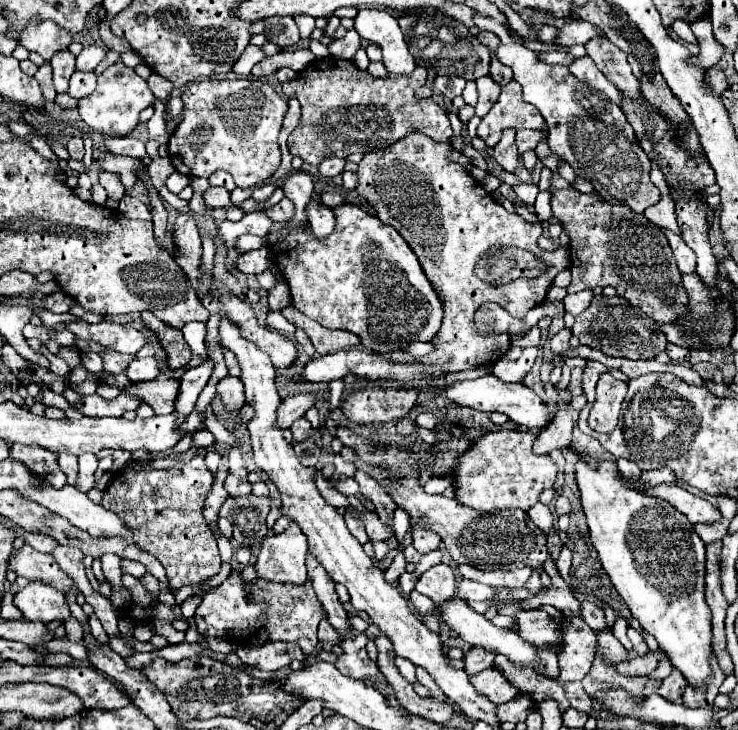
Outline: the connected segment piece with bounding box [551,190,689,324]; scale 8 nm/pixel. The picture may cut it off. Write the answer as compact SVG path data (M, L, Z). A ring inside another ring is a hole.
M577 190L553 192L551 206L553 206L553 216L565 226L565 232L571 238L569 252L571 252L573 282L567 288L569 294L575 294L581 290L613 286L621 298L625 298L629 304L641 308L647 316L651 316L659 324L675 322L679 318L679 314L689 306L689 296L681 284L681 272L675 264L669 242L665 240L665 234L661 232L661 228L655 226L653 222L649 222L643 214L633 212L625 204L609 204L607 200L599 198L597 194L581 194Z

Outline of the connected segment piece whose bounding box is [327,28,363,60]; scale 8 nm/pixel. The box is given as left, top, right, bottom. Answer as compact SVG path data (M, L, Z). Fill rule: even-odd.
M351 28L351 30L347 30L345 38L341 38L341 40L333 40L327 48L329 48L331 56L335 56L335 58L343 58L343 60L351 60L361 44L363 44L361 36L357 34L355 28Z

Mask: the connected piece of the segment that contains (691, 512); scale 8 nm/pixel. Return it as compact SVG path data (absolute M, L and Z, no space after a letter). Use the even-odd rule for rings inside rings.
M621 476L621 480L625 480L625 484L629 484L629 488L633 488L645 496L653 496L653 498L661 498L661 500L669 502L675 510L685 514L691 524L713 524L713 522L721 520L721 512L717 508L713 508L707 500L687 492L685 488L681 488L677 484L659 484L655 488L645 488L639 478Z

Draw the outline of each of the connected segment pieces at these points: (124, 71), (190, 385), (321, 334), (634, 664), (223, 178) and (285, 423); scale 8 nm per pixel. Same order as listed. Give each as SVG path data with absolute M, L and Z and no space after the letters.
M123 62L109 66L99 78L97 88L91 96L79 100L79 114L83 122L99 134L105 136L127 136L135 130L139 122L139 112L153 106L153 92L149 90L147 82L135 74L133 68L127 68Z
M213 360L203 362L197 368L189 368L183 378L179 380L179 394L175 400L175 412L177 416L189 416L189 412L193 412L197 396L201 394L203 386L209 382L209 376L213 372Z
M289 306L281 312L293 326L301 328L307 332L307 336L311 338L313 346L317 348L319 354L329 354L329 352L337 352L341 348L353 348L353 346L359 346L359 338L351 332L345 332L345 330L329 330L329 328L323 328L321 324L317 324L315 320L303 316L297 308Z
M661 650L649 652L645 656L637 656L633 660L627 660L625 664L621 664L619 672L621 674L631 674L631 676L647 676L657 668L661 658L665 658L665 652L661 652Z
M218 170L214 172L208 178L208 180L211 186L222 186L226 188L230 193L237 188L232 176L225 171Z
M295 394L295 396L283 398L277 412L277 428L281 430L291 428L291 424L301 416L305 416L305 412L311 406L315 406L315 402L317 402L315 394Z

